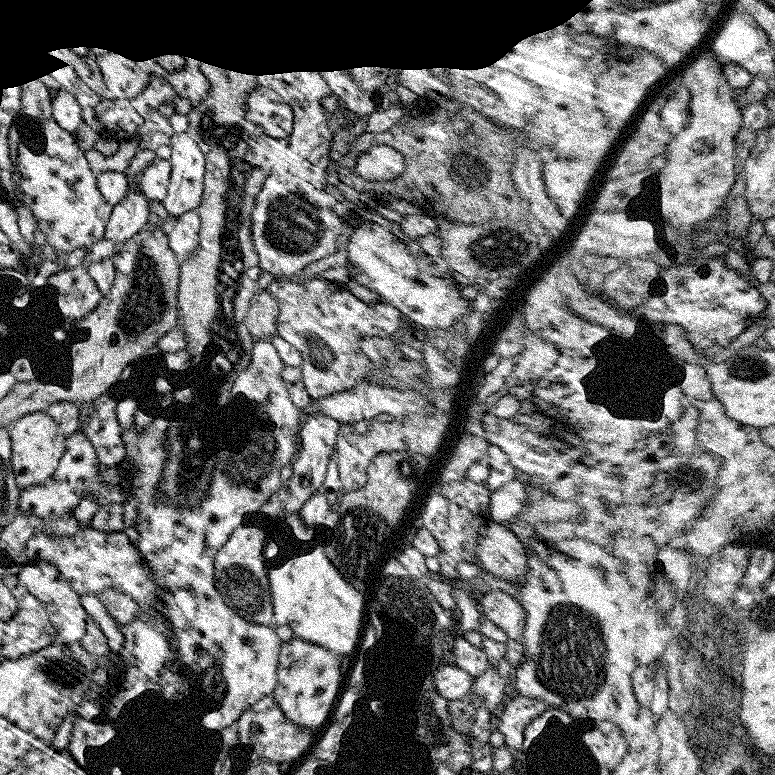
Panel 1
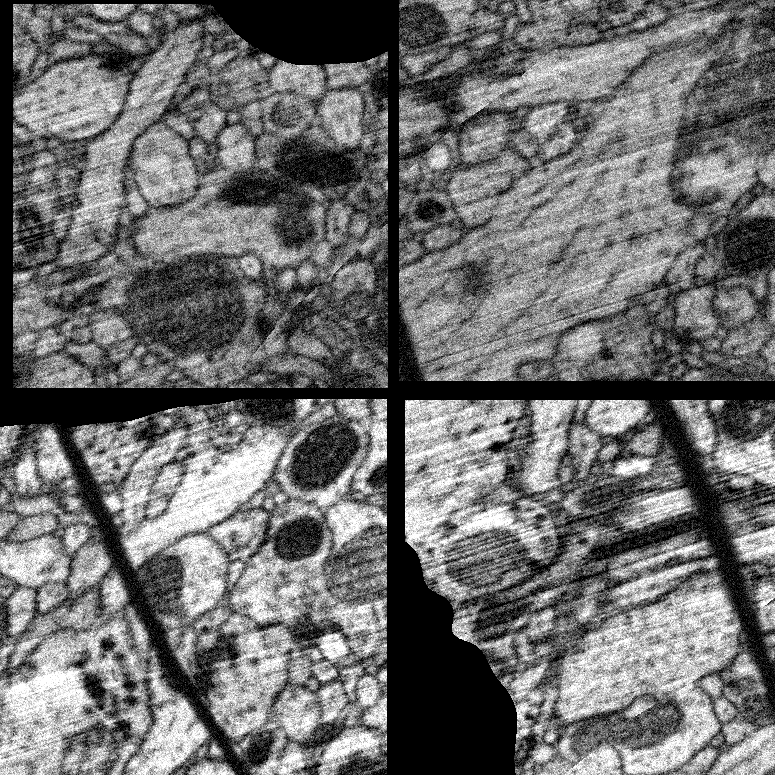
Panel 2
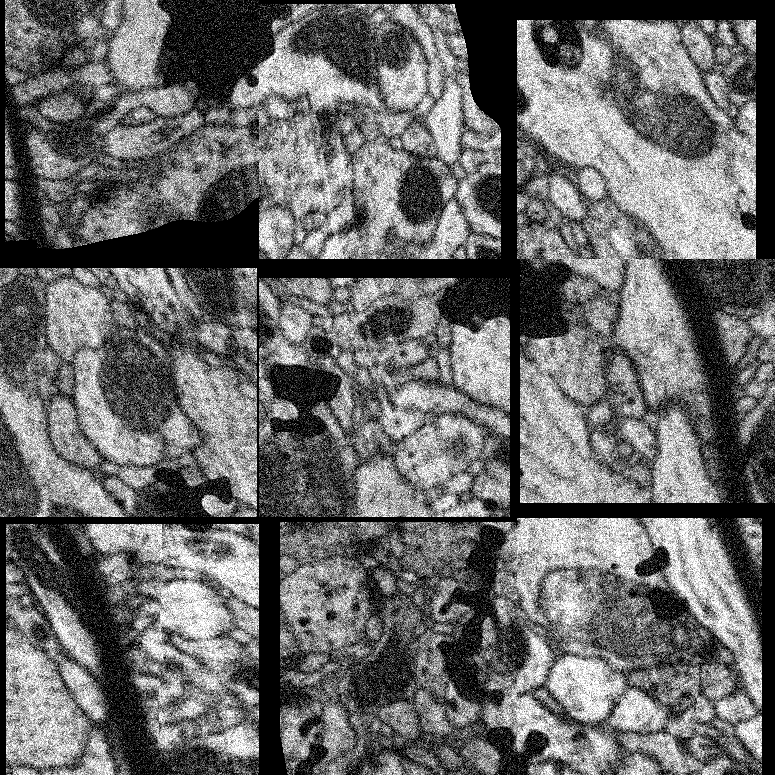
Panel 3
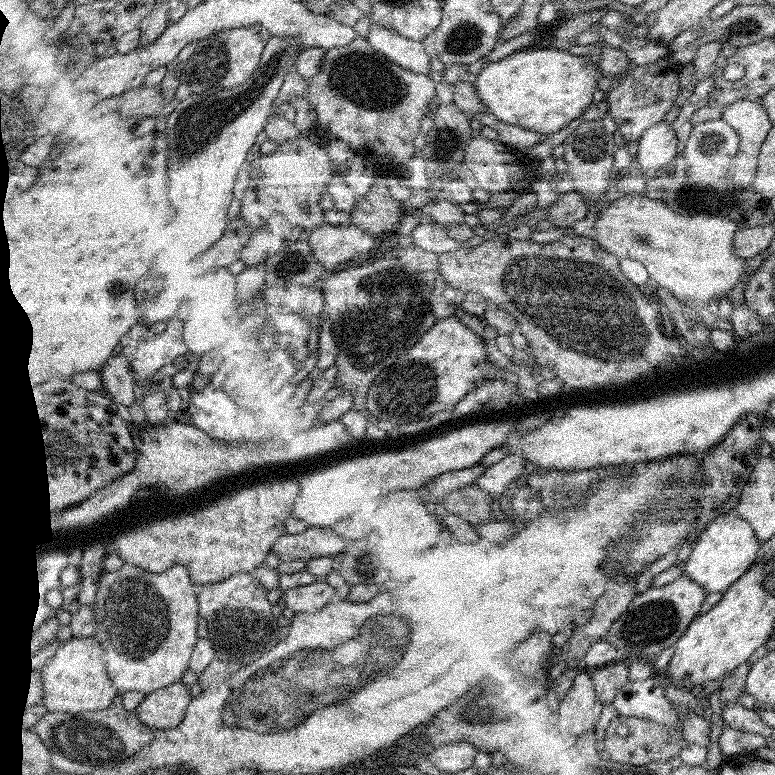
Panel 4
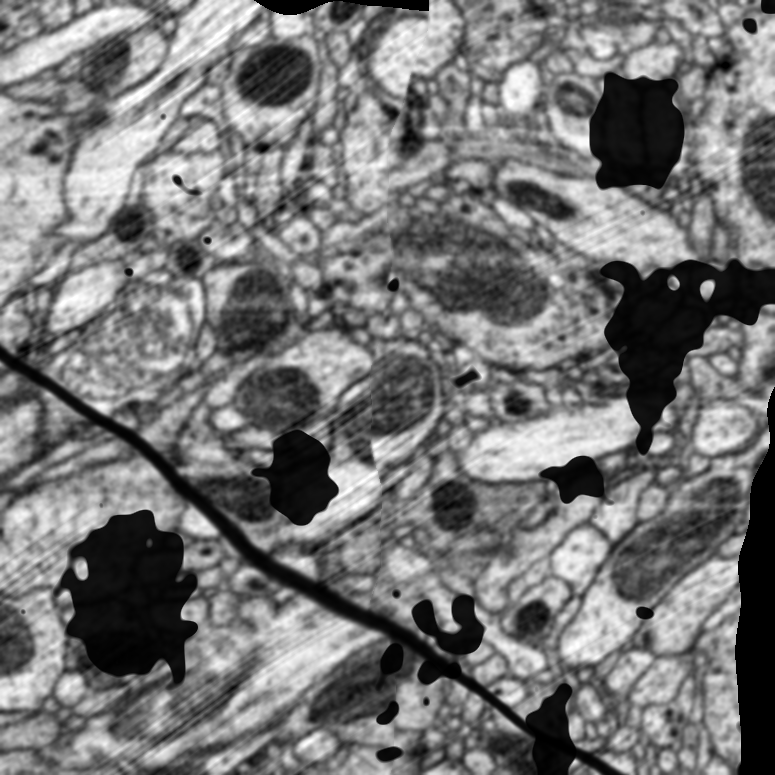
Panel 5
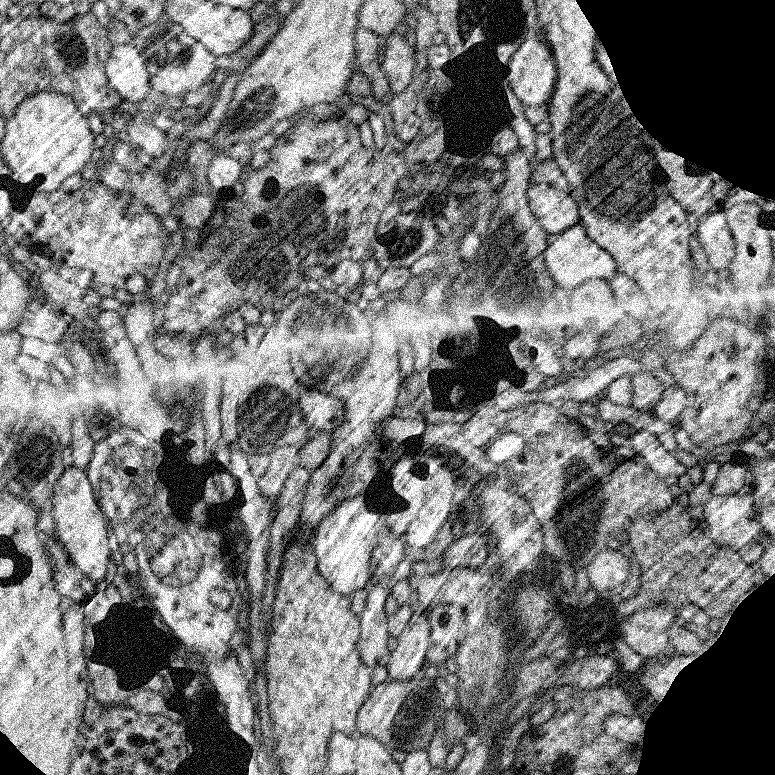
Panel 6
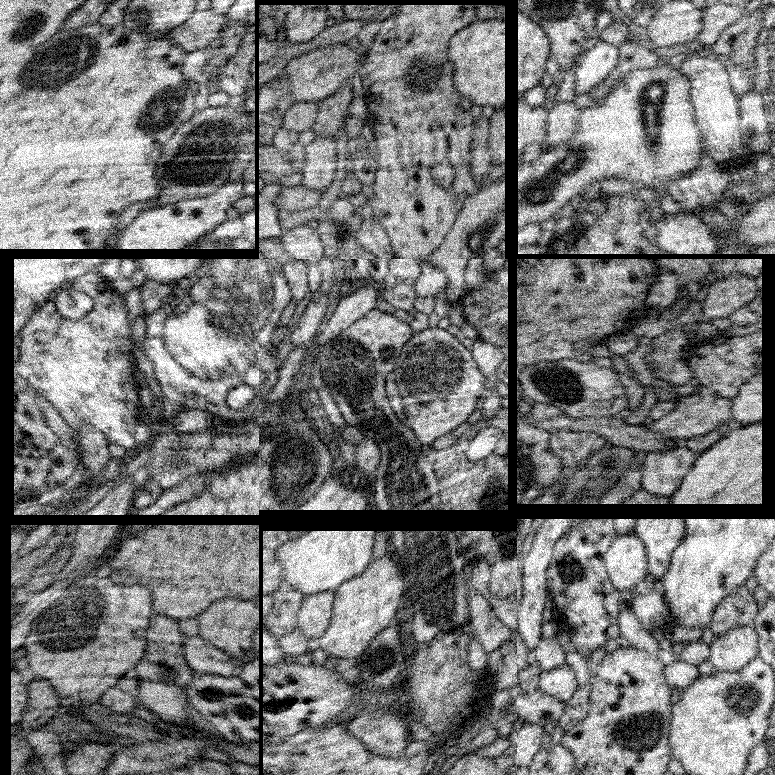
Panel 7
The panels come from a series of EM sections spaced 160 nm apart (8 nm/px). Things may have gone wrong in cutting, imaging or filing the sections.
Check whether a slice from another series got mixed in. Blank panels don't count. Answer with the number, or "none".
1

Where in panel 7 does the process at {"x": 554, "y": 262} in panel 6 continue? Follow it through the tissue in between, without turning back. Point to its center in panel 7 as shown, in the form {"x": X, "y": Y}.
{"x": 661, "y": 531}

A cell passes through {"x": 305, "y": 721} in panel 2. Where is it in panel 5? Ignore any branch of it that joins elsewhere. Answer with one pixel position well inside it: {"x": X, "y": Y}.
{"x": 230, "y": 241}

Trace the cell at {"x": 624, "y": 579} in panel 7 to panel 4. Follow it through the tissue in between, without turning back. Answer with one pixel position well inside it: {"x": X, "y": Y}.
{"x": 656, "y": 618}

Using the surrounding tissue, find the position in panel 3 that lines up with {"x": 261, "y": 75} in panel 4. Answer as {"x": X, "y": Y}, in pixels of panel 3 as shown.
{"x": 400, "y": 102}

